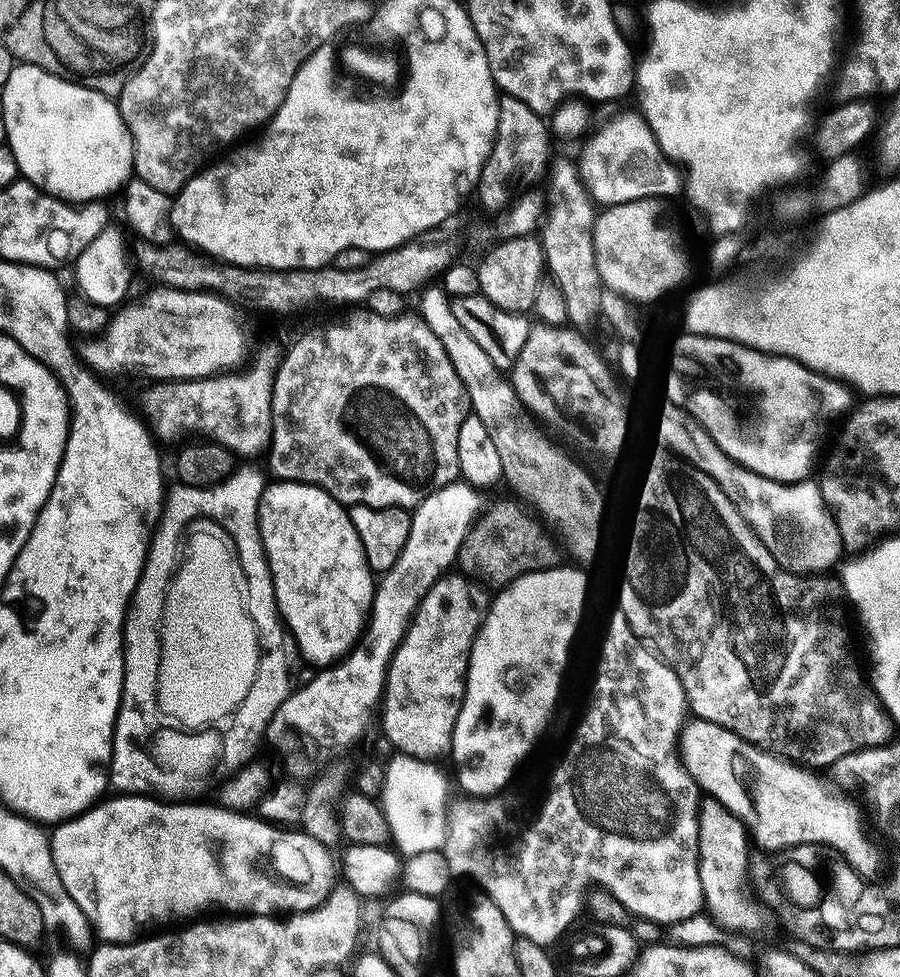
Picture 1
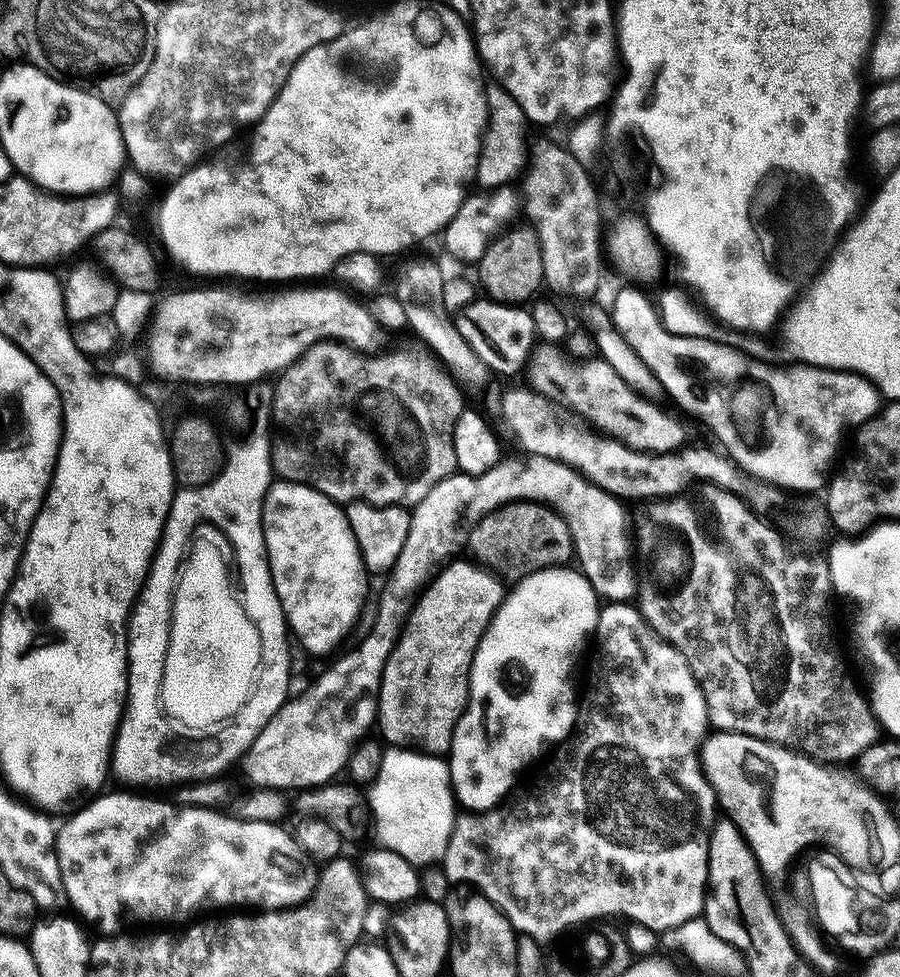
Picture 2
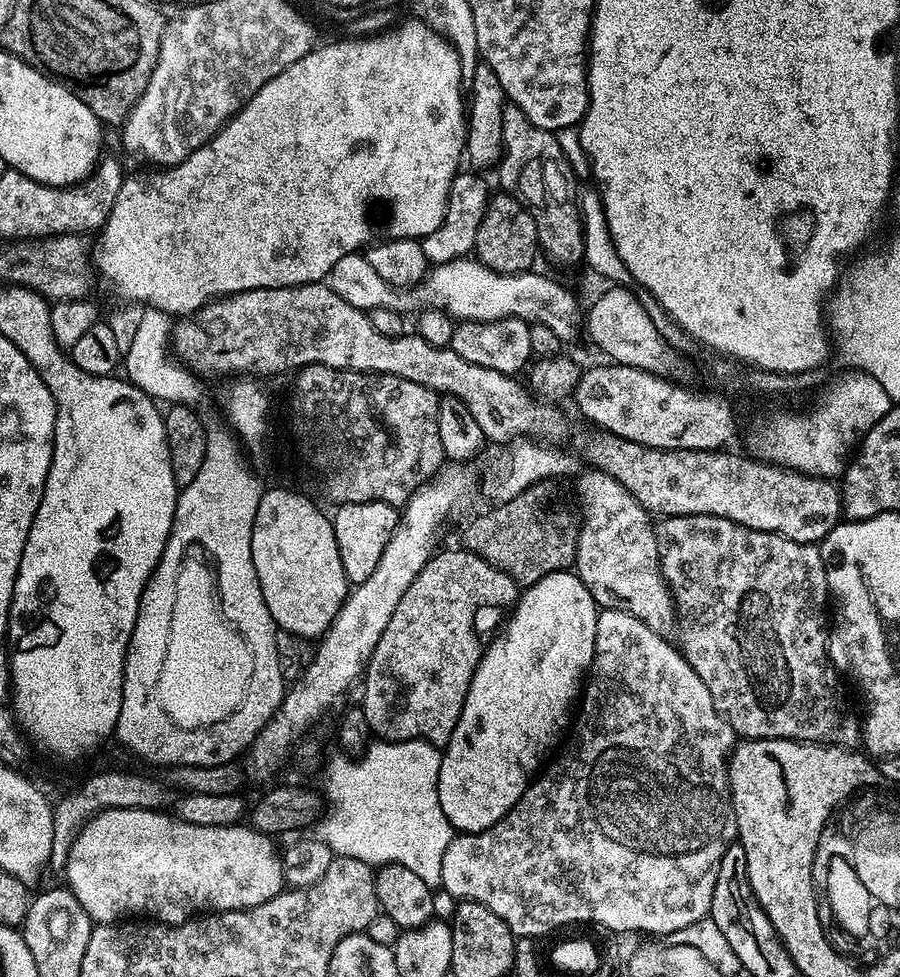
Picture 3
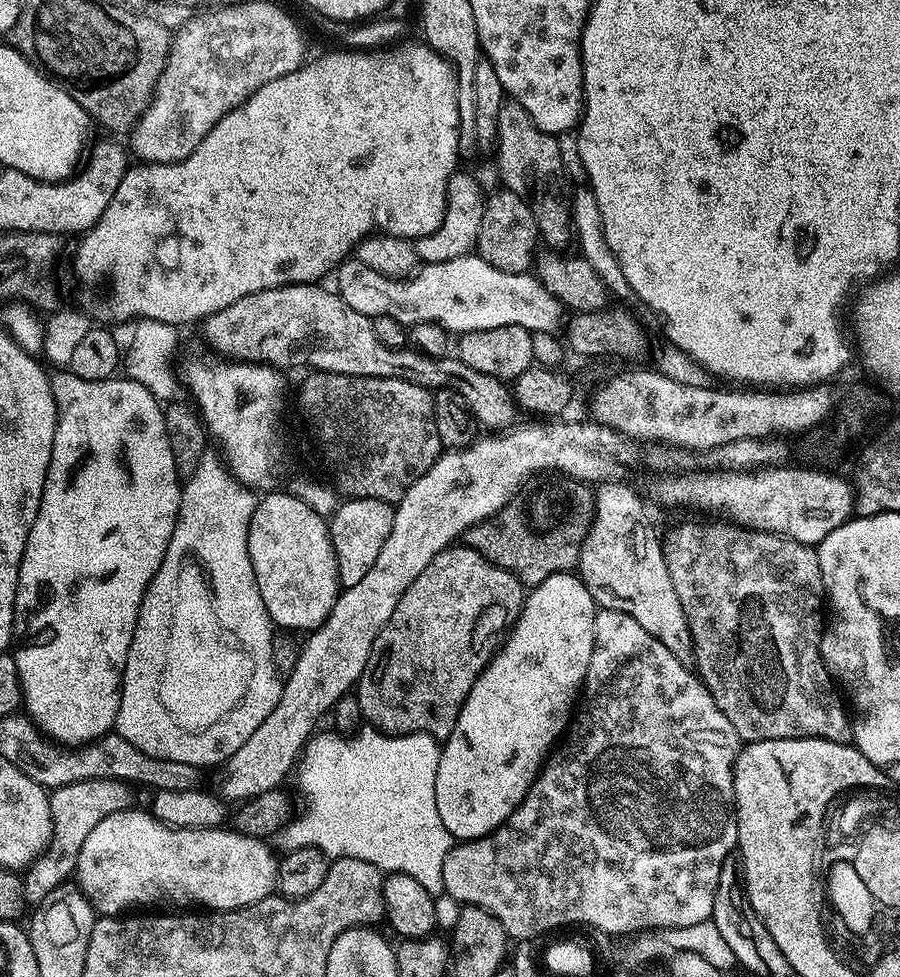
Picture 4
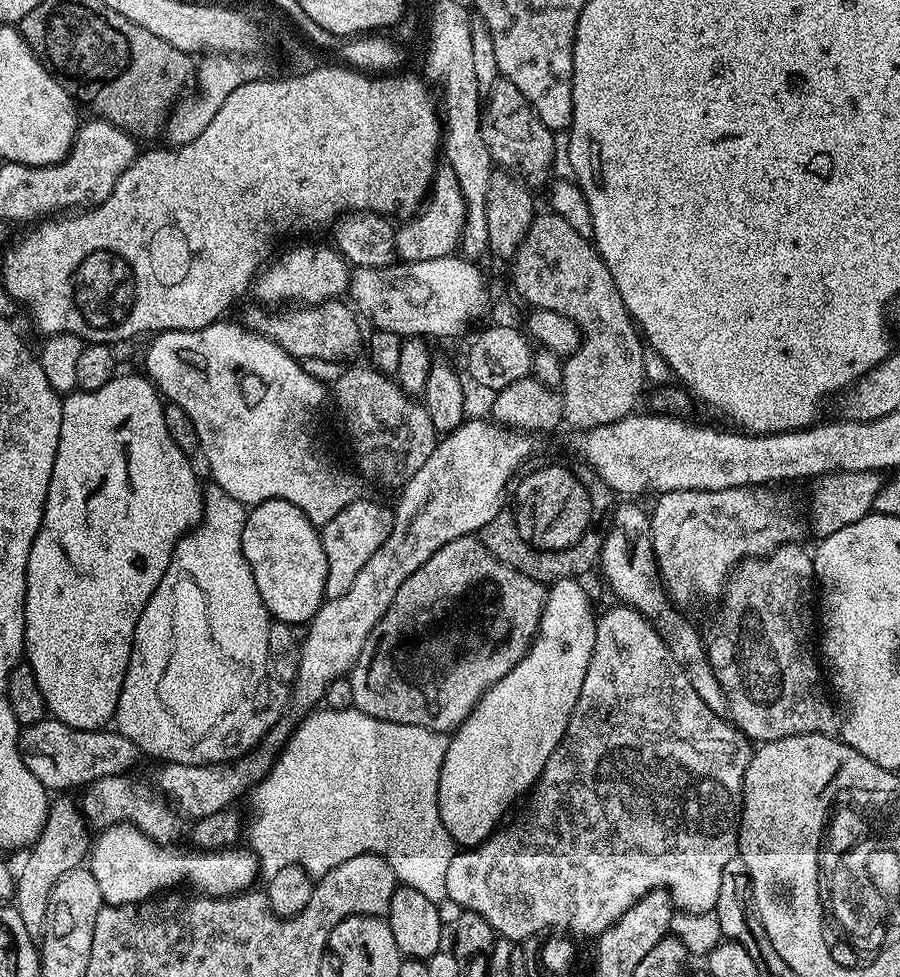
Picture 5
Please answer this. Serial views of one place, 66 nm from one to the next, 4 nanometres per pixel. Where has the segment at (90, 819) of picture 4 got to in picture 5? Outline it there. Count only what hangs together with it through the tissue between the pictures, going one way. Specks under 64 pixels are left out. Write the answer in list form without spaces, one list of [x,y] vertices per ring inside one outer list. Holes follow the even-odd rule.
[[[60,794],[49,803],[42,834],[27,849],[28,857],[14,872],[14,907],[18,918],[22,918],[22,926],[26,926],[26,934],[33,938],[44,933],[46,906],[50,906],[50,890],[54,890],[54,882],[58,882],[62,874],[70,874],[70,870],[81,867],[90,855],[89,825],[81,805],[77,801],[75,804],[70,797]]]

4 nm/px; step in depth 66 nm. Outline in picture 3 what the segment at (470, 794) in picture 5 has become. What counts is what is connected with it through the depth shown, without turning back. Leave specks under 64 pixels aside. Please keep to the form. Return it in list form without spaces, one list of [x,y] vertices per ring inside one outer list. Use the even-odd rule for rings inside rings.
[[[572,570],[550,574],[546,578],[539,580],[537,584],[532,584],[529,588],[523,589],[523,591],[519,593],[516,607],[512,609],[510,615],[507,617],[502,631],[493,639],[492,643],[488,645],[488,649],[485,650],[483,658],[480,659],[480,665],[472,679],[468,697],[462,706],[462,714],[454,726],[454,734],[450,738],[448,745],[443,749],[440,758],[438,802],[442,806],[442,814],[446,814],[450,826],[457,833],[481,832],[487,828],[496,828],[497,825],[507,817],[508,813],[523,801],[520,799],[523,798],[524,791],[528,788],[528,779],[535,774],[536,767],[540,764],[540,756],[546,755],[548,747],[559,738],[560,731],[564,728],[564,723],[566,723],[565,728],[569,723],[568,711],[570,711],[571,708],[573,711],[574,701],[577,699],[578,693],[582,688],[582,681],[585,679],[586,673],[591,669],[592,661],[596,658],[597,615],[598,606],[590,594],[590,590],[586,590],[584,583],[580,581],[579,576]]]

